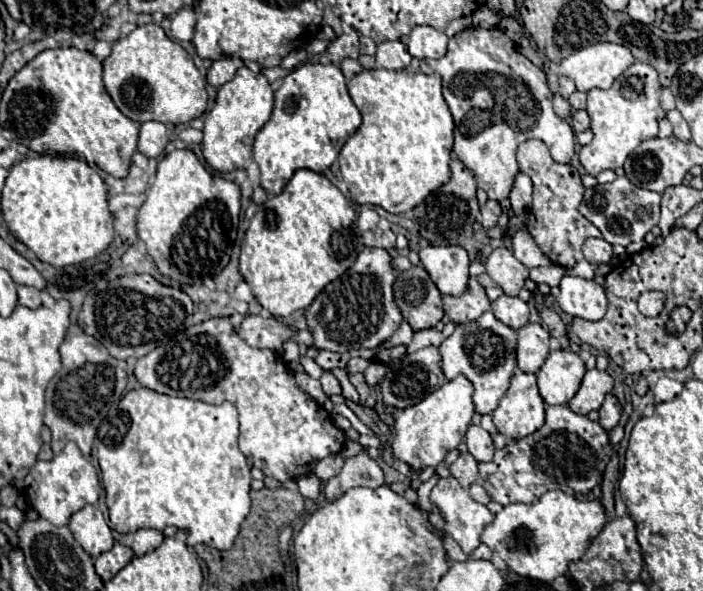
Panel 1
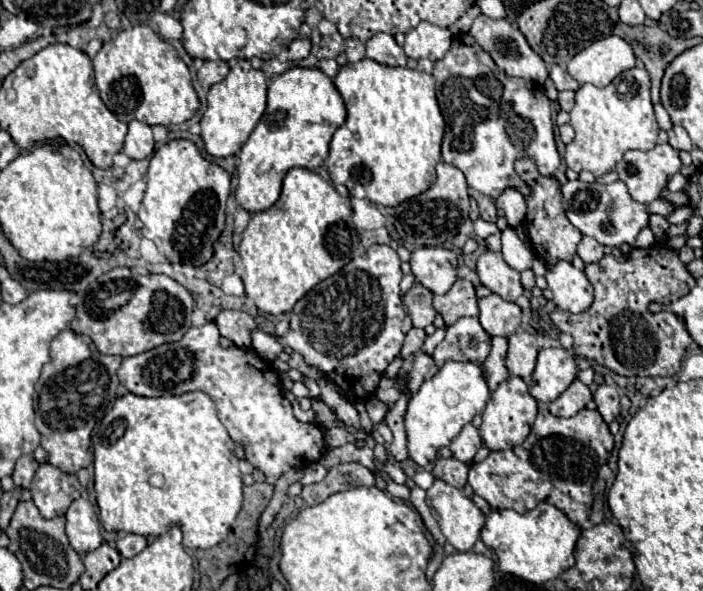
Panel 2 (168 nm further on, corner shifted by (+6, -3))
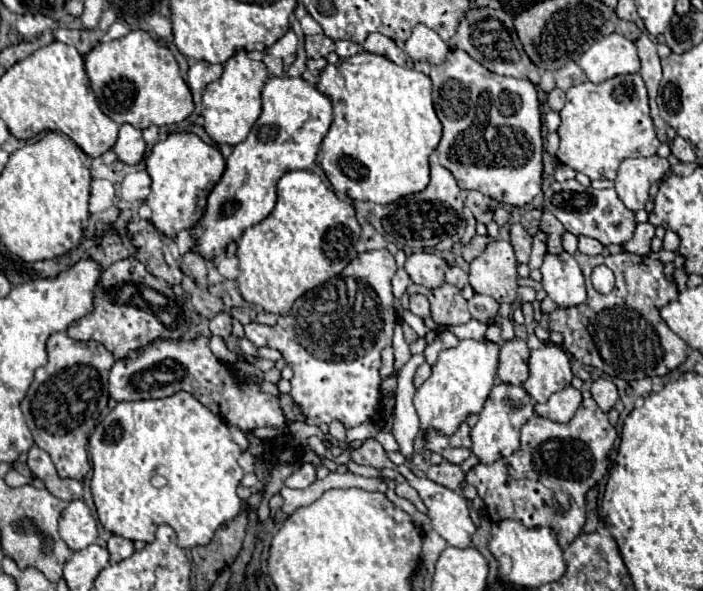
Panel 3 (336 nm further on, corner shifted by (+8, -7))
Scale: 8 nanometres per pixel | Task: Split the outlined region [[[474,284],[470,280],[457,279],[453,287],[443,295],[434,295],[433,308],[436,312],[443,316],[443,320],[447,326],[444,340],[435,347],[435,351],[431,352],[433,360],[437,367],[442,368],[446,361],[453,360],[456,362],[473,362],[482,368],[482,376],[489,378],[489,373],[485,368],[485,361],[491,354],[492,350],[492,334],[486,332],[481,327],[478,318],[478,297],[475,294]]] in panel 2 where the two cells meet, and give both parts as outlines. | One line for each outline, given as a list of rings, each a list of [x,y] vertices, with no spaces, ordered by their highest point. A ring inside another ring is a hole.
[[[457,279],[453,287],[443,295],[434,295],[433,308],[443,316],[446,326],[458,322],[460,318],[478,317],[478,297],[470,280]]]
[[[478,317],[460,318],[446,328],[444,340],[431,352],[437,367],[442,368],[446,361],[473,362],[482,368],[482,376],[489,378],[485,361],[491,354],[492,334],[481,327]]]

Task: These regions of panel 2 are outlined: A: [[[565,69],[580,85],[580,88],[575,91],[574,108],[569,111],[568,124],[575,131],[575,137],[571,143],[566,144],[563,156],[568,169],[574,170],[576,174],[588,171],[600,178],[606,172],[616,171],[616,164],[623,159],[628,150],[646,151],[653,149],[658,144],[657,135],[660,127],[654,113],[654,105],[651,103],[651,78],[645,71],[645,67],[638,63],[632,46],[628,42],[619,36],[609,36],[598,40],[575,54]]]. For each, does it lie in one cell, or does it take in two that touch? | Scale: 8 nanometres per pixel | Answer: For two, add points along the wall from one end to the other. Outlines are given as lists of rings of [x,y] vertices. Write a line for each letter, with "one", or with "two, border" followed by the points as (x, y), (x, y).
A: two, border (638, 63), (616, 75), (606, 85), (598, 86), (592, 83), (582, 83), (580, 85)

